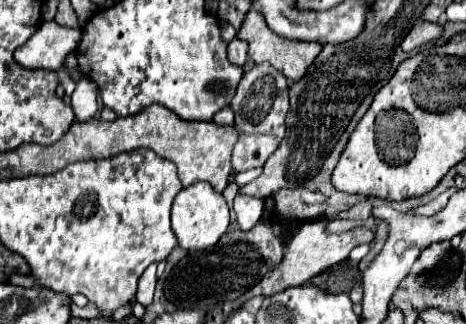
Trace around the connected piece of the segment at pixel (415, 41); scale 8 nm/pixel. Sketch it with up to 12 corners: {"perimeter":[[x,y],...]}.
{"perimeter":[[418,22],[402,40],[410,52],[442,34],[436,22]]}

